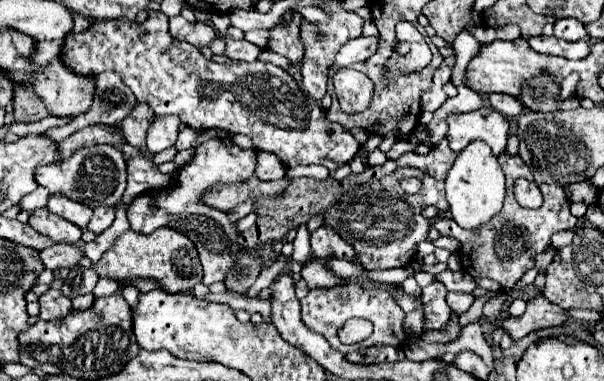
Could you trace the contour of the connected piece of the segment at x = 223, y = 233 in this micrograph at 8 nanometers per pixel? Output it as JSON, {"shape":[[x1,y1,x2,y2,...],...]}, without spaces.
{"shape":[[211,138,205,144,201,144,191,160,191,164,183,166,173,184,167,190,159,190,157,194,141,194,137,200,133,200,127,208,129,224,139,234,149,234,157,228,171,226,173,230,183,232,187,238,191,238,199,250,201,266,203,266,203,284,209,286,213,282,223,282,225,274,231,266,235,266,233,258,239,250,237,244,237,230,235,224,231,224,227,212,207,208,199,198,211,184,241,184,247,178,255,174,257,164,257,152,255,150,241,150,239,146,223,144,221,138]]}

